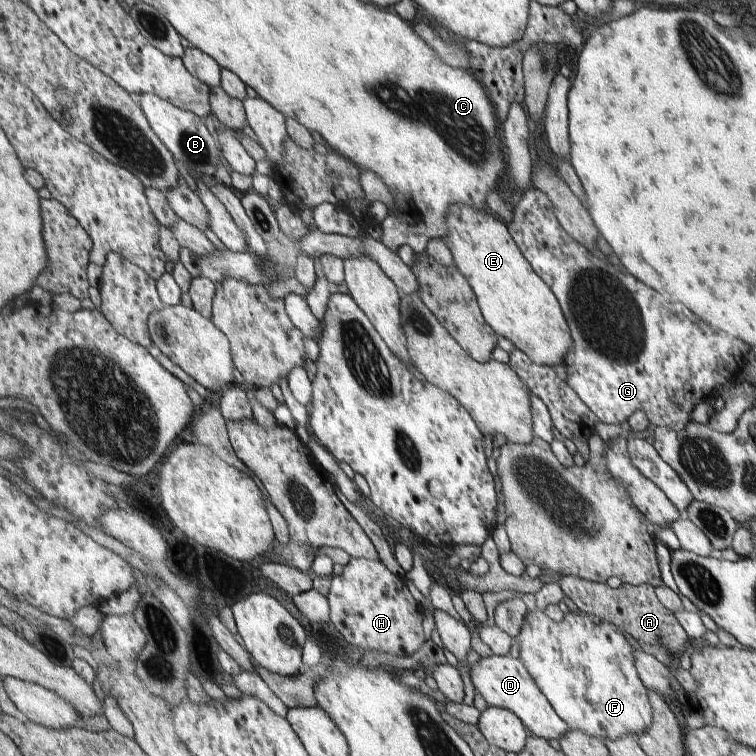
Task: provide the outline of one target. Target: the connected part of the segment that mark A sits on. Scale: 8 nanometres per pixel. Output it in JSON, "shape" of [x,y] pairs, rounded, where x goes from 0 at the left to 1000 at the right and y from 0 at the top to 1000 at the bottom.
{"shape":[[[746,761],[739,767],[747,787],[751,788],[770,810],[782,811],[794,819],[819,828],[832,837],[856,865],[861,865],[872,873],[877,881],[882,881],[890,892],[896,884],[901,884],[898,869],[907,862],[914,848],[906,831],[892,810],[888,810],[872,794],[866,776],[858,771],[847,774],[823,772],[817,779],[803,775],[802,771],[779,769],[761,761]]]}

